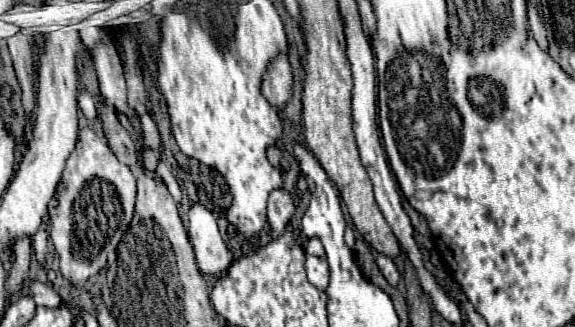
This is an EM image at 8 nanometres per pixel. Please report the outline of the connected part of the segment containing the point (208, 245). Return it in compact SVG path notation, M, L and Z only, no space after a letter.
M193 204L189 210L189 240L195 248L195 260L201 274L217 276L227 270L231 262L231 250L219 232L217 218L201 204Z

